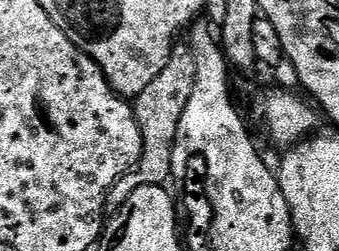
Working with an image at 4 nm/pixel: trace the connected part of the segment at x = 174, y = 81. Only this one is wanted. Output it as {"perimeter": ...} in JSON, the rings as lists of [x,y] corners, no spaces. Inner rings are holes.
{"perimeter":[[[175,43],[174,48],[170,52],[168,62],[164,66],[164,70],[160,70],[160,74],[156,74],[156,78],[152,78],[149,86],[138,96],[133,97],[132,107],[134,117],[140,126],[140,134],[142,135],[142,153],[138,159],[138,167],[127,172],[117,184],[111,186],[110,191],[106,193],[106,212],[113,214],[120,210],[120,206],[124,206],[124,202],[128,198],[128,194],[132,194],[132,190],[136,190],[142,184],[161,184],[167,183],[166,179],[172,176],[172,150],[176,142],[176,130],[180,130],[180,118],[184,115],[184,106],[188,106],[188,98],[192,98],[192,86],[196,82],[196,62],[194,56],[190,52],[189,47],[185,43]]]}

